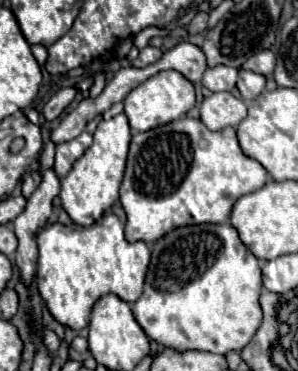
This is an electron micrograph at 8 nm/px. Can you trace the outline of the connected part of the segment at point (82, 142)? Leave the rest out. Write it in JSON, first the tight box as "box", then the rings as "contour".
{"box":[54,117,102,179],"contour":[[[102,117],[92,119],[92,121],[86,125],[86,129],[84,129],[78,137],[74,137],[72,141],[58,143],[58,145],[56,145],[54,173],[56,173],[60,179],[66,177],[66,173],[70,171],[70,167],[74,165],[74,161],[76,161],[78,157],[82,157],[82,153],[92,145],[92,133],[94,133],[94,129],[96,129],[96,125],[98,125],[100,119],[102,119]]]}

